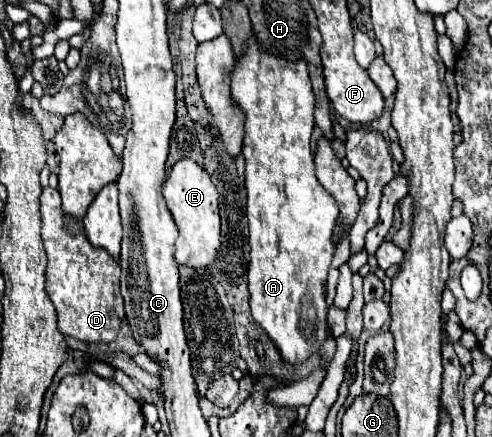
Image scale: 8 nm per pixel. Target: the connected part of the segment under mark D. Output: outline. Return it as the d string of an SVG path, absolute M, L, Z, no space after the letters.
M46 187L40 195L40 213L42 213L42 241L48 255L48 267L46 267L46 291L58 311L58 329L74 339L86 341L86 343L108 343L114 341L120 323L124 319L124 301L120 295L120 265L114 257L108 257L108 251L96 249L86 237L84 227L80 221L68 217L62 211L60 205L60 191Z

